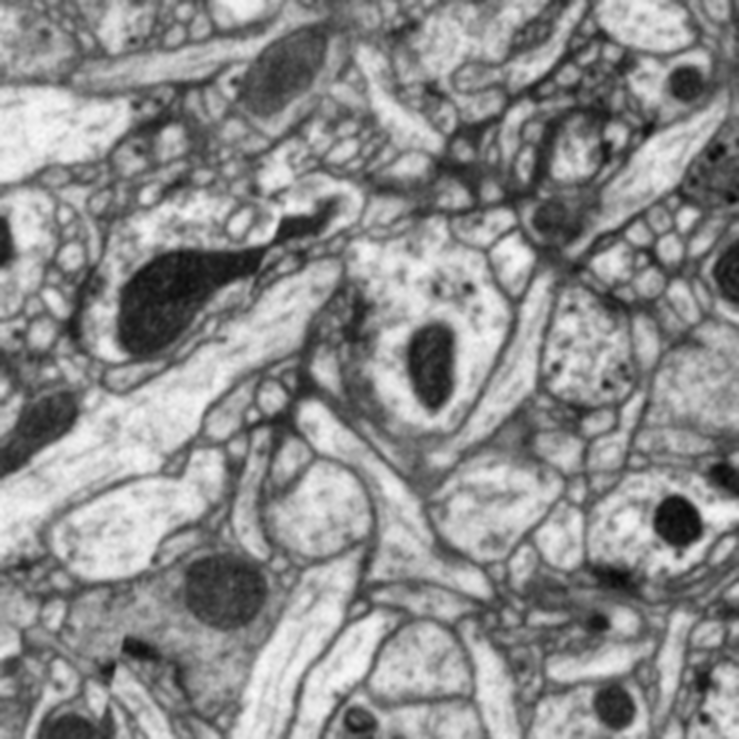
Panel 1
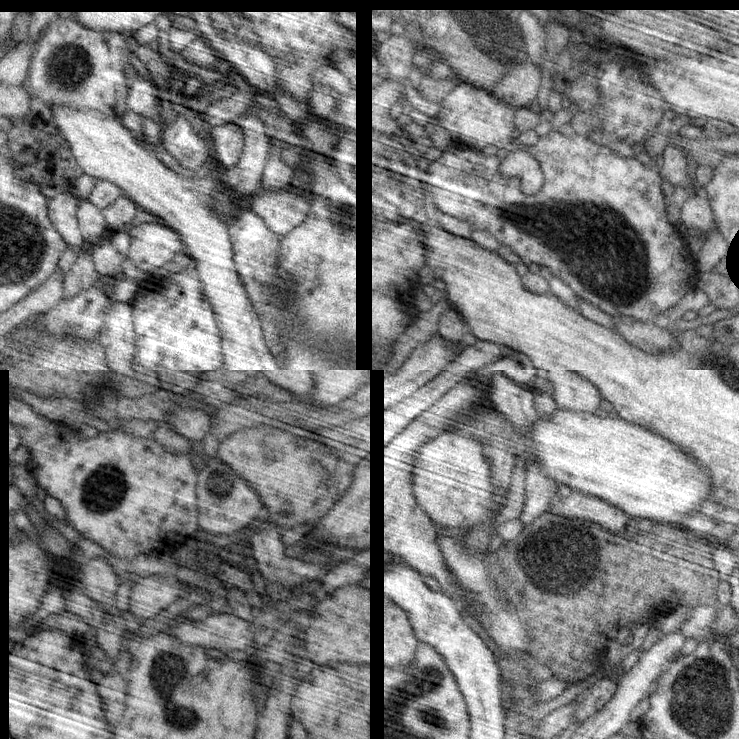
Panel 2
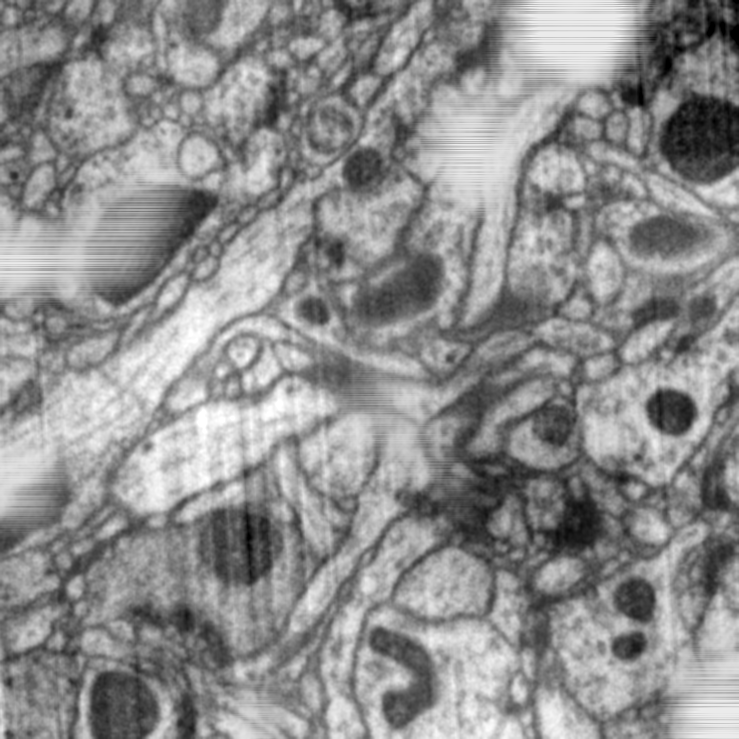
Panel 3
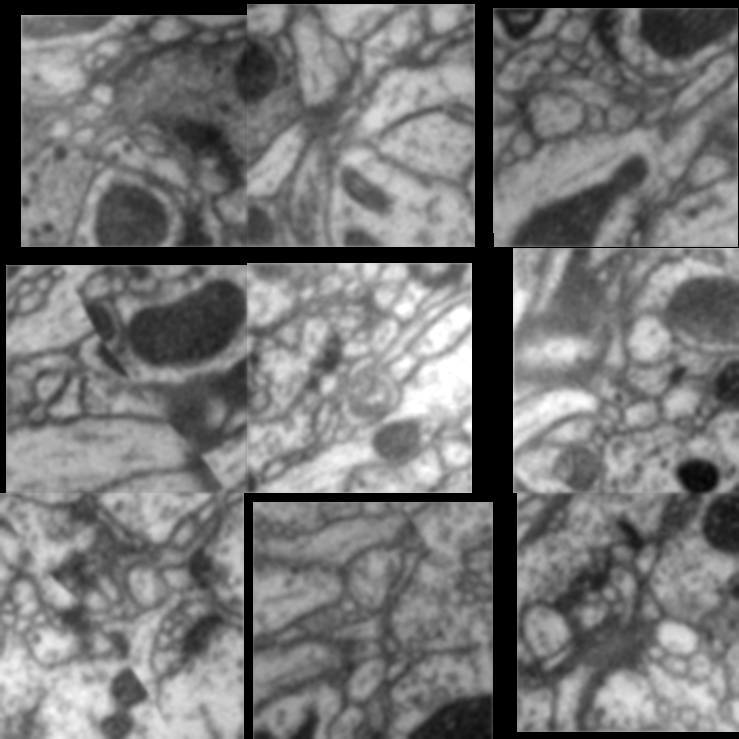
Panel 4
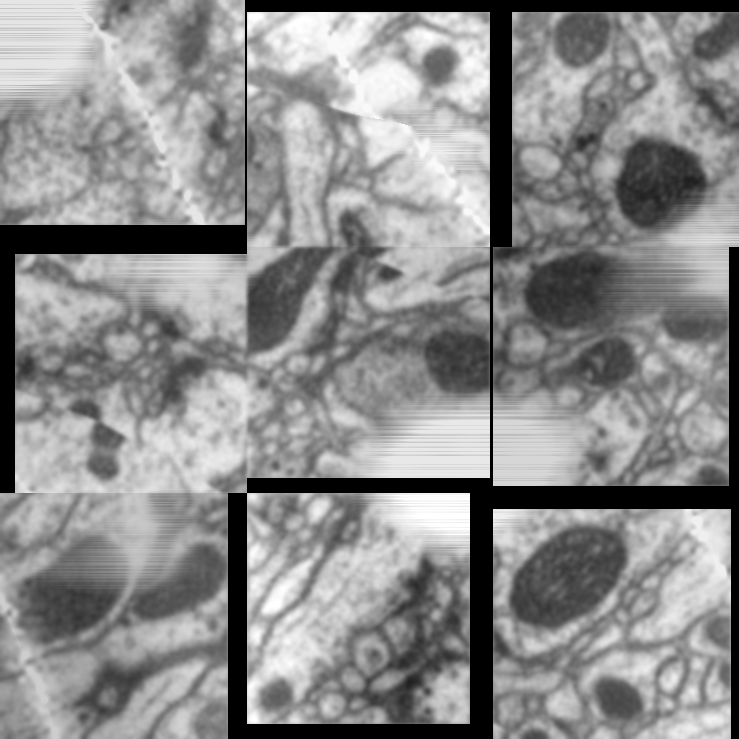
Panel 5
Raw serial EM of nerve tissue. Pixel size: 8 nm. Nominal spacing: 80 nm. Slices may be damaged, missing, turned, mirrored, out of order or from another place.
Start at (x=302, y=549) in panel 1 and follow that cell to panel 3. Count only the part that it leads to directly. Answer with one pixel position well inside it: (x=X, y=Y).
(x=339, y=457)

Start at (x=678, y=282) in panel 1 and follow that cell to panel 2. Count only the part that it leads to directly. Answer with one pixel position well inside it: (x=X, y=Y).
(x=82, y=275)

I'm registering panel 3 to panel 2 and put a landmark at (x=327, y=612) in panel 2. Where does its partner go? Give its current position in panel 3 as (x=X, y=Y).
(x=467, y=567)

